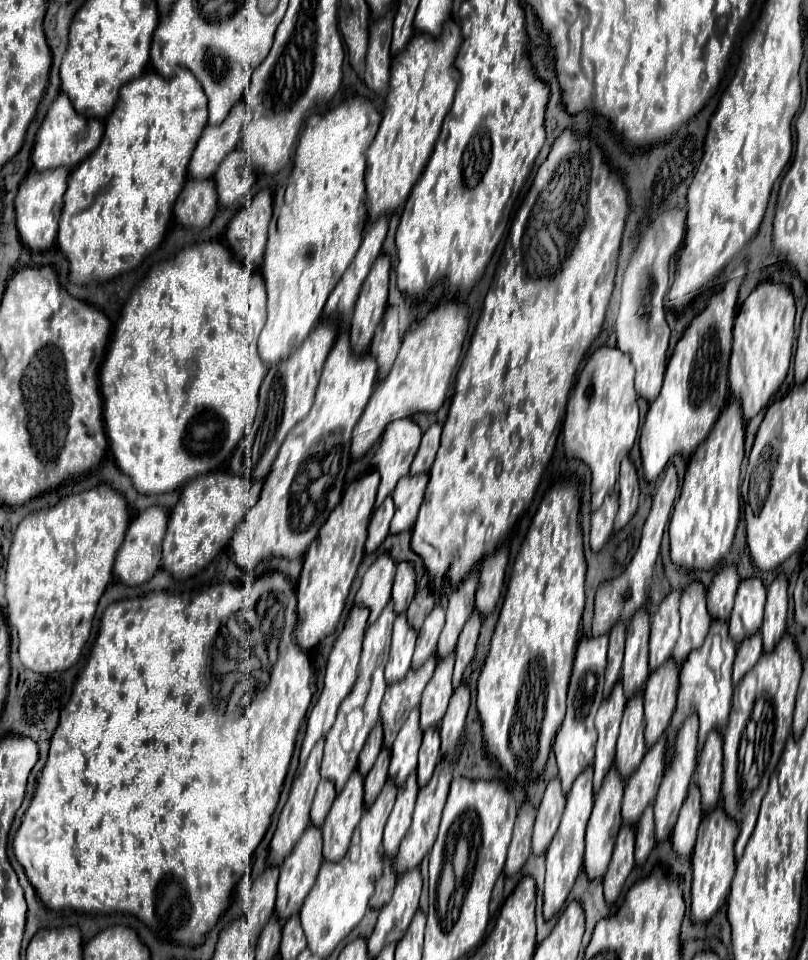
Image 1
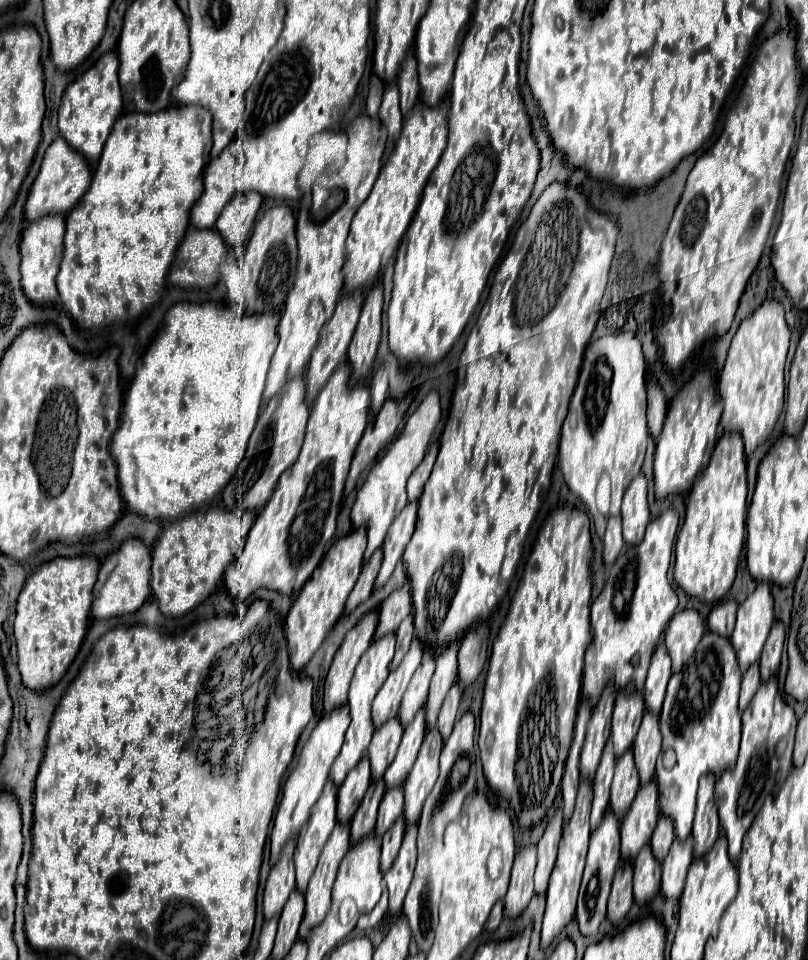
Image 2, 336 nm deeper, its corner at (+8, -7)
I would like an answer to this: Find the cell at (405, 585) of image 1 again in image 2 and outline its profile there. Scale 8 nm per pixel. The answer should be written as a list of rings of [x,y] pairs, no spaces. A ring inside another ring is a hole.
[[[409,584],[391,592],[379,608],[379,626],[375,630],[375,638],[391,634],[399,628],[401,620],[411,612],[411,588]]]

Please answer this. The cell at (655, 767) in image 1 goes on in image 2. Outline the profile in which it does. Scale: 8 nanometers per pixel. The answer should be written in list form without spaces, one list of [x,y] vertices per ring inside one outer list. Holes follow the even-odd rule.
[[[655,778],[637,790],[633,808],[621,820],[621,856],[629,862],[635,860],[643,844],[649,842],[659,818],[659,790]]]

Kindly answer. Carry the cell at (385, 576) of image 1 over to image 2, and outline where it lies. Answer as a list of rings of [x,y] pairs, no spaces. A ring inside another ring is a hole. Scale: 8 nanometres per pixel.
[[[369,610],[353,626],[353,630],[347,632],[325,678],[325,692],[323,692],[325,712],[347,704],[347,690],[349,690],[353,670],[373,640],[373,634],[377,630],[377,620],[379,620],[377,610]]]

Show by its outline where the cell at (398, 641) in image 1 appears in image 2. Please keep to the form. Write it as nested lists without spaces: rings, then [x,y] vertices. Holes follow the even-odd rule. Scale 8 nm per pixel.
[[[413,636],[409,652],[401,660],[401,664],[395,670],[391,670],[389,678],[385,680],[385,684],[381,686],[381,690],[377,692],[377,696],[373,700],[371,716],[373,716],[373,724],[377,728],[383,722],[387,722],[389,718],[397,716],[401,696],[403,696],[403,692],[405,692],[405,688],[407,688],[413,672],[417,670],[419,662],[421,662],[421,654],[423,654],[423,644],[417,640],[417,636]]]

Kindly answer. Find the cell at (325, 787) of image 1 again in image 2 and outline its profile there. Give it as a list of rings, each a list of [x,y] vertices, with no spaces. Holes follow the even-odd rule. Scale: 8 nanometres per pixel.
[[[331,780],[325,782],[325,788],[315,802],[309,820],[299,832],[297,840],[297,850],[295,850],[295,870],[297,870],[297,890],[305,892],[307,882],[317,866],[317,858],[337,824],[335,816],[335,806],[337,806],[337,788],[331,784]]]

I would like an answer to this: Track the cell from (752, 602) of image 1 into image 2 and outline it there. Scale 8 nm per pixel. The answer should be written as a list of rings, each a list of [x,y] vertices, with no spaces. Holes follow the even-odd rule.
[[[761,582],[753,594],[737,610],[737,624],[731,636],[731,644],[737,652],[741,670],[745,672],[749,664],[759,660],[761,648],[769,636],[773,614],[773,598],[767,582]]]

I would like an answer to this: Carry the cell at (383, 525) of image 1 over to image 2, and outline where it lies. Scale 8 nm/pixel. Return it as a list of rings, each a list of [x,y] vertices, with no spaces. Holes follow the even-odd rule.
[[[379,548],[379,550],[373,552],[373,556],[365,562],[359,580],[357,580],[355,588],[351,590],[351,594],[349,594],[345,612],[351,612],[357,604],[361,604],[363,600],[369,598],[369,594],[371,594],[371,590],[373,590],[373,584],[375,584],[375,578],[377,578],[377,572],[379,572],[379,568],[381,568],[381,560],[383,560],[383,550]]]

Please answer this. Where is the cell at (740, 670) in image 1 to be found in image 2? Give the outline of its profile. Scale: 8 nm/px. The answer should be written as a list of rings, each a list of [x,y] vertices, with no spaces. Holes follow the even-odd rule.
[[[751,664],[747,668],[747,672],[743,674],[741,680],[741,696],[739,696],[739,710],[745,710],[747,704],[751,702],[751,698],[755,696],[757,688],[759,688],[761,680],[759,680],[759,664]]]

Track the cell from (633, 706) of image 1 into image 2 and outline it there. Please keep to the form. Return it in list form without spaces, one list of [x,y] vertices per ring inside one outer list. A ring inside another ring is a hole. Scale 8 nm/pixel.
[[[631,748],[617,758],[615,764],[615,776],[611,784],[611,810],[617,814],[617,818],[623,818],[635,798],[635,792],[639,788],[639,774],[633,762]]]

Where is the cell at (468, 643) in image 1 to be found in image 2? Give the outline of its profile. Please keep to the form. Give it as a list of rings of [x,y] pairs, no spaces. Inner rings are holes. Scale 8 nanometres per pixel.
[[[455,680],[453,688],[449,690],[443,706],[441,706],[441,712],[439,712],[439,718],[437,718],[437,730],[441,732],[441,738],[447,740],[451,730],[453,730],[453,722],[455,722],[455,714],[457,714],[457,706],[459,706],[459,700],[461,700],[461,686],[459,686],[459,680]]]

